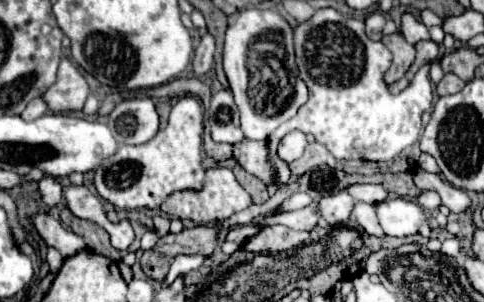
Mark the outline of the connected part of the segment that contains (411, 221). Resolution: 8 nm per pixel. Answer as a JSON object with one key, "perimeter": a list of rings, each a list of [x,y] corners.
{"perimeter":[[[387,198],[375,206],[375,214],[387,236],[411,236],[425,224],[425,212],[413,200]]]}

